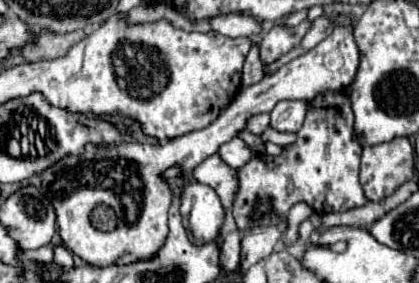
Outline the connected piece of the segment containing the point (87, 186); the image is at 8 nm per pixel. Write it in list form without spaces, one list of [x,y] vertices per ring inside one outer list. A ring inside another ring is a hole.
[[[335,27],[333,33],[311,51],[289,61],[275,73],[267,73],[259,83],[243,87],[233,105],[223,109],[221,117],[205,129],[187,133],[185,137],[175,137],[159,147],[145,143],[121,143],[111,149],[99,149],[89,145],[83,155],[61,159],[43,173],[43,183],[51,195],[65,247],[95,267],[129,265],[153,259],[167,239],[167,211],[171,205],[171,193],[165,185],[161,185],[161,177],[157,177],[161,169],[181,161],[185,169],[193,171],[225,141],[239,135],[253,115],[269,113],[279,101],[299,99],[309,103],[327,91],[347,91],[357,75],[359,63],[361,53],[353,39],[353,31],[349,27]],[[97,205],[107,205],[115,211],[119,225],[113,231],[99,231],[93,227],[91,211]]]

